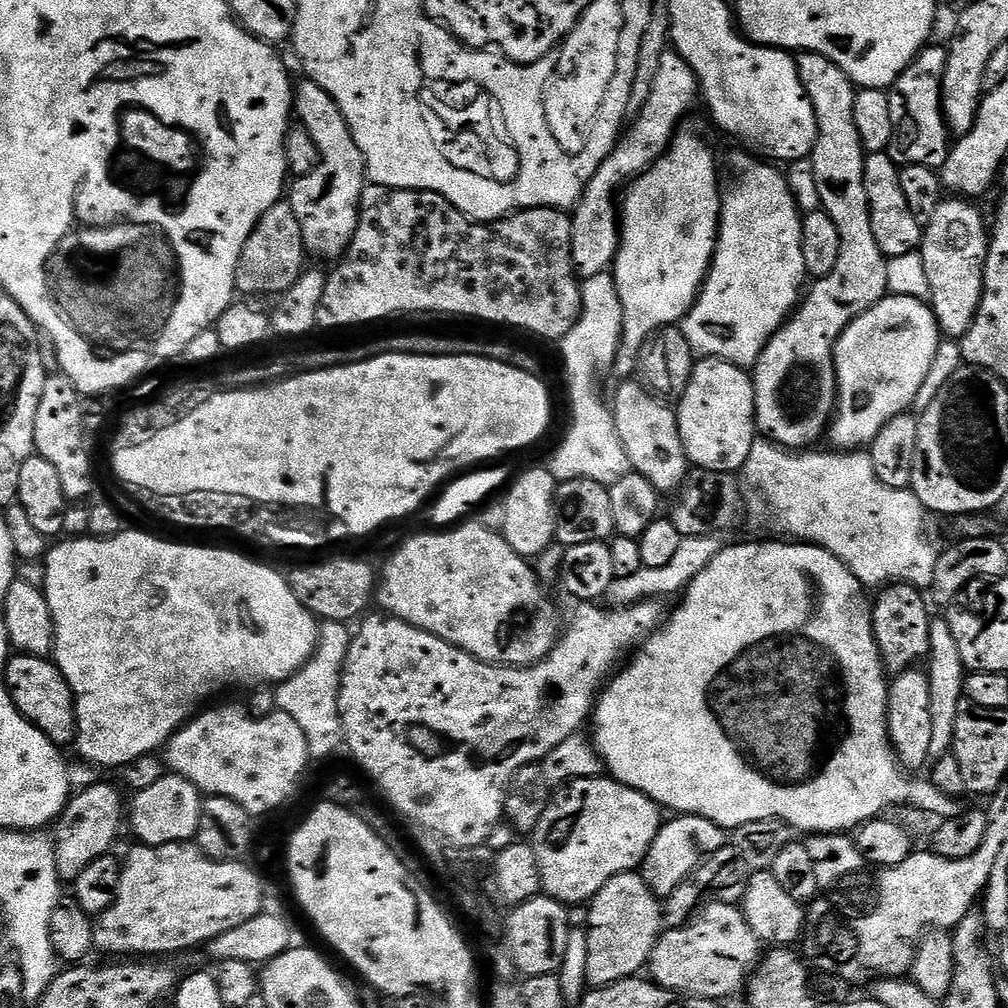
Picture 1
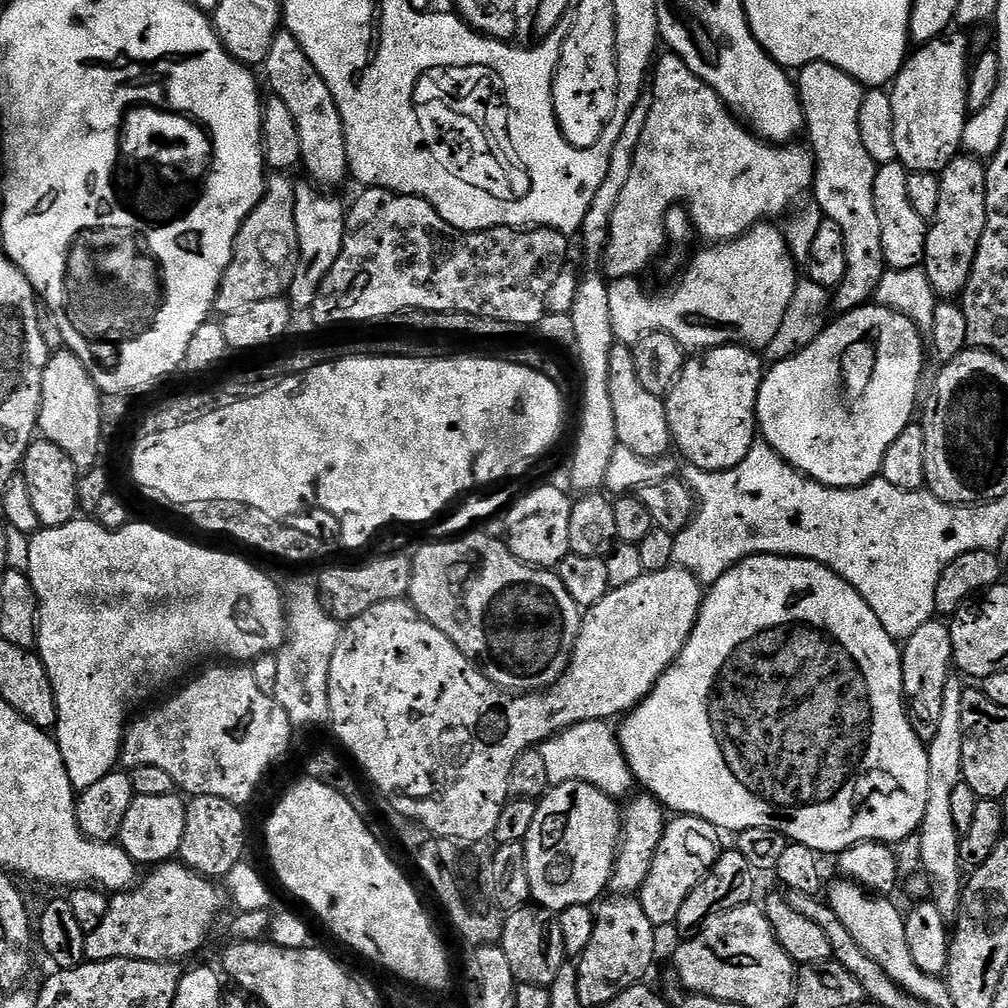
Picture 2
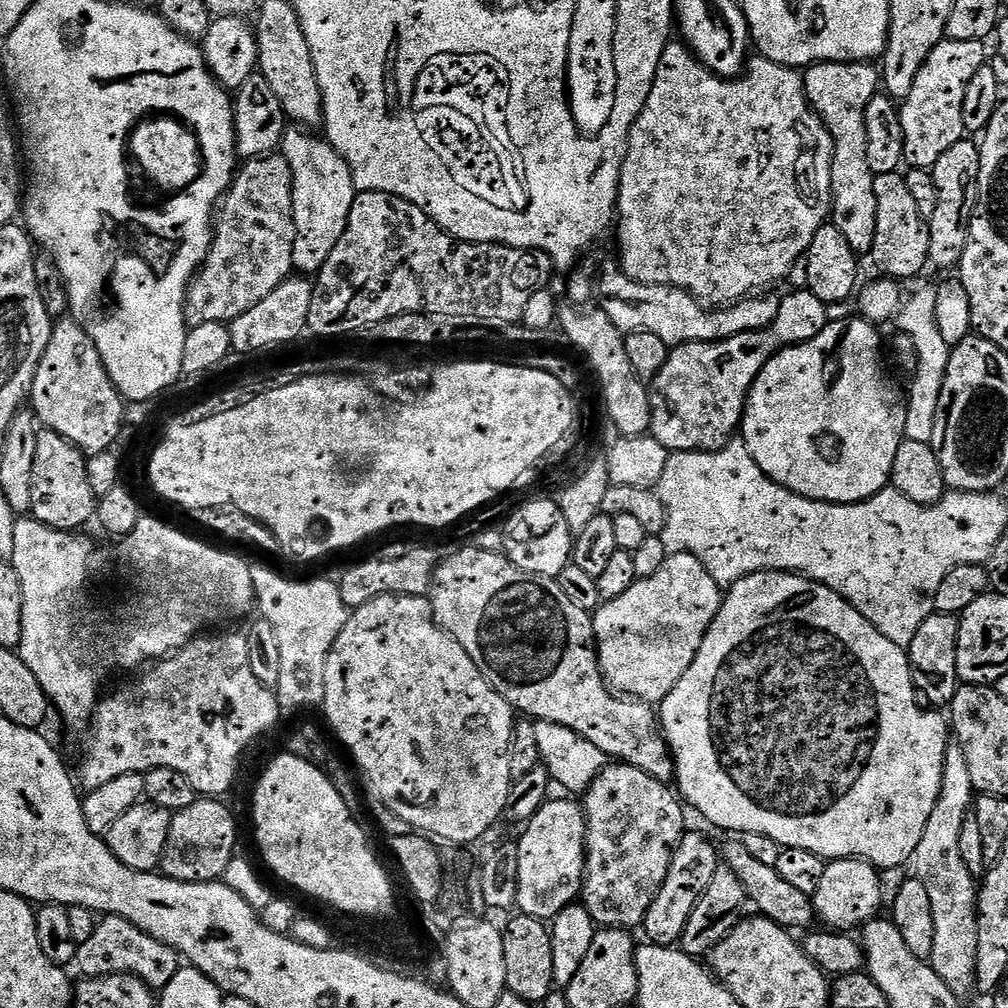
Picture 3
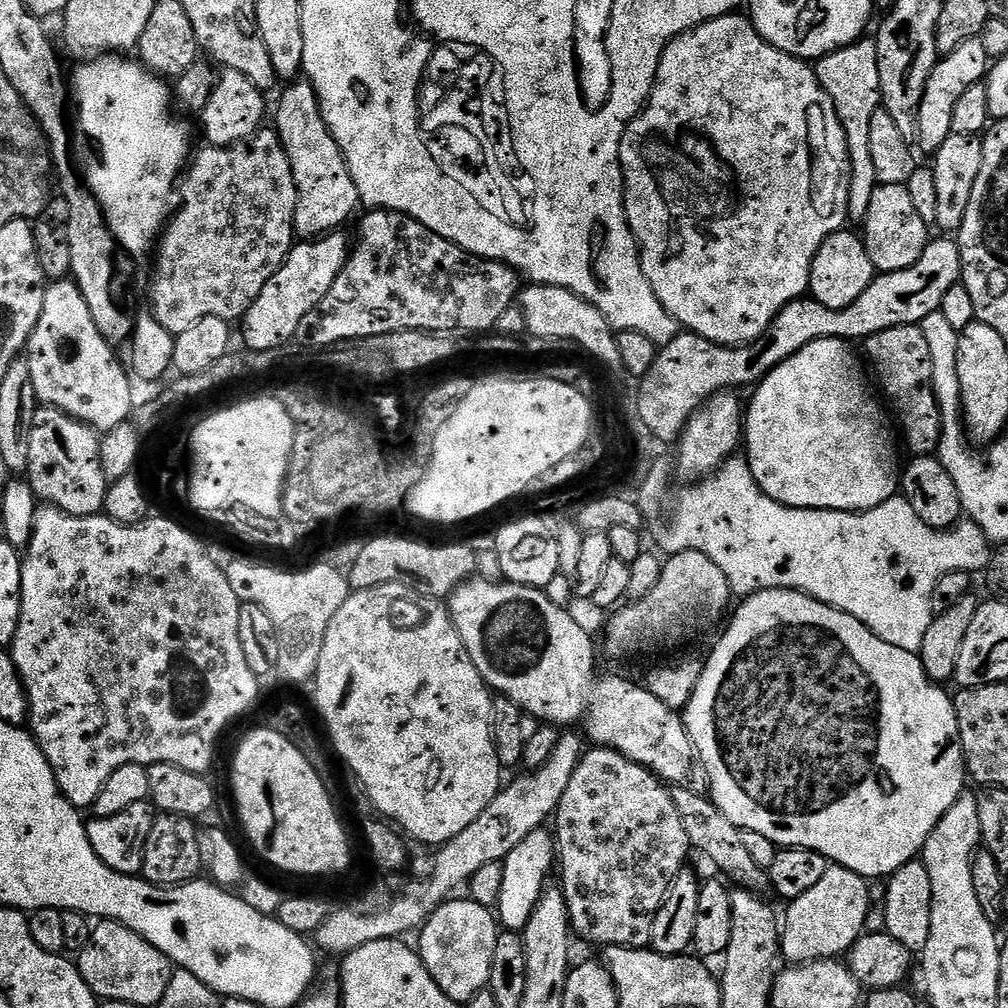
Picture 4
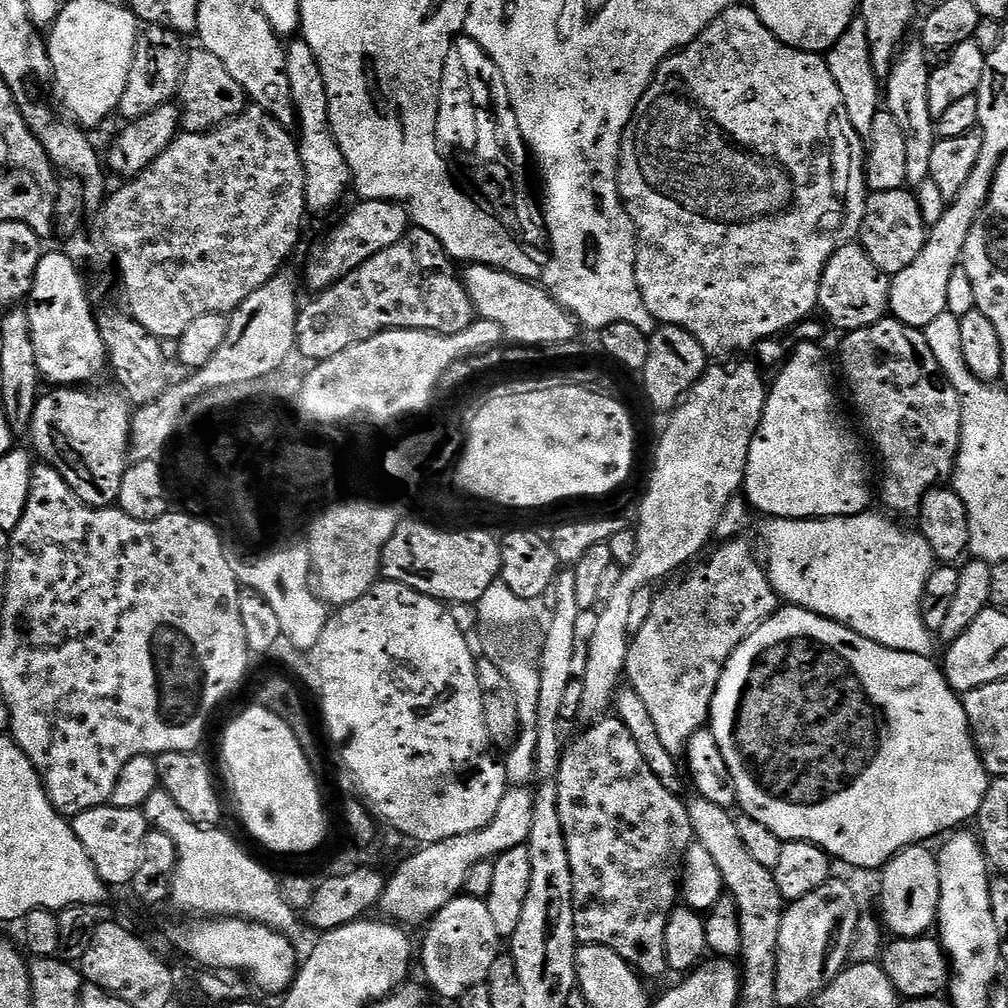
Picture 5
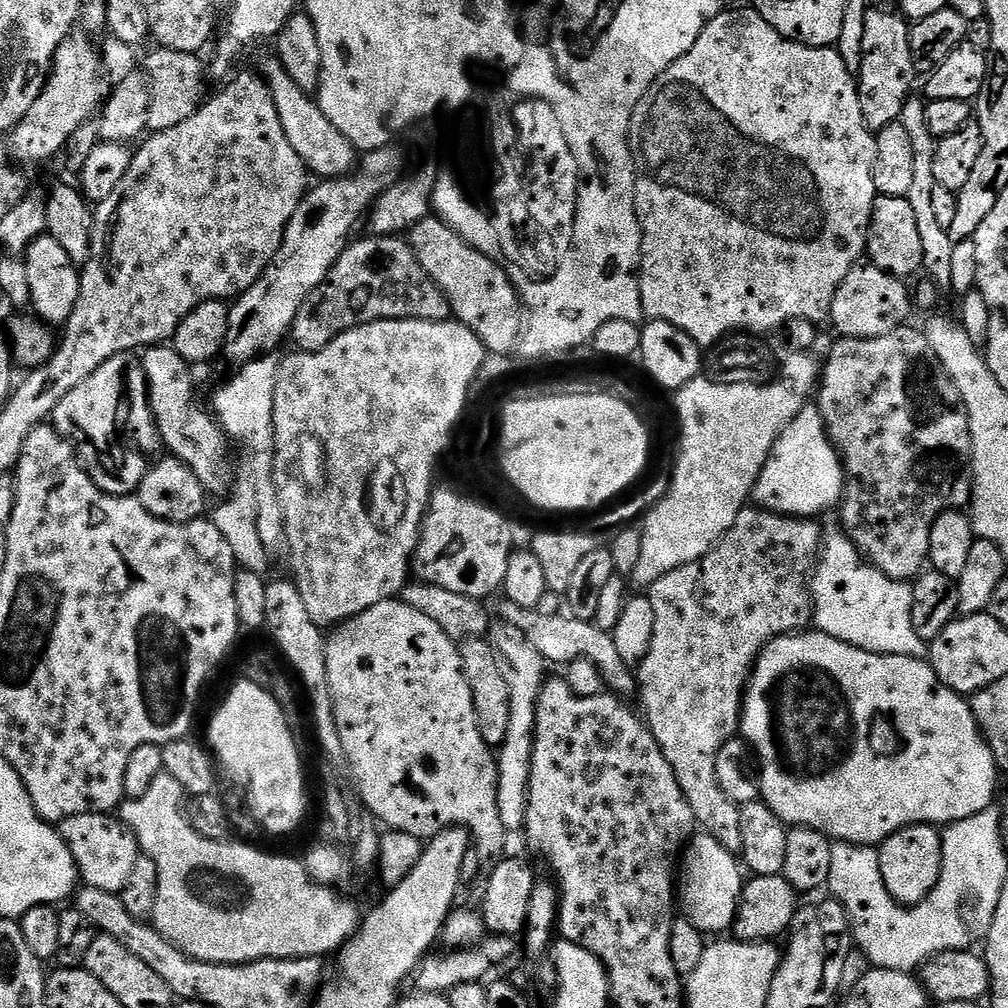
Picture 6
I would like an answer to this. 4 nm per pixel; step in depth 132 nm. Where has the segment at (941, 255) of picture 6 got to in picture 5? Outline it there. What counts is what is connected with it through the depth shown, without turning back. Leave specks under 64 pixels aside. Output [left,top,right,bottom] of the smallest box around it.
[886,43,938,186]

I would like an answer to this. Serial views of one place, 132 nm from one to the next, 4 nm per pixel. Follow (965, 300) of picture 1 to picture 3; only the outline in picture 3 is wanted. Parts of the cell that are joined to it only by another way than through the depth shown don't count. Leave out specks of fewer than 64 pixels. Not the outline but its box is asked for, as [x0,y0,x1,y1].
[928,138,980,268]

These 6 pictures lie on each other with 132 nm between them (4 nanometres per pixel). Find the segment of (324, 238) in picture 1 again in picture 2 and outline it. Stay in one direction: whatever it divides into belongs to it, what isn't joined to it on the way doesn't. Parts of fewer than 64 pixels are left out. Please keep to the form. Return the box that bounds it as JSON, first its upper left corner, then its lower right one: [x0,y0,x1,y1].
[262,30,349,190]

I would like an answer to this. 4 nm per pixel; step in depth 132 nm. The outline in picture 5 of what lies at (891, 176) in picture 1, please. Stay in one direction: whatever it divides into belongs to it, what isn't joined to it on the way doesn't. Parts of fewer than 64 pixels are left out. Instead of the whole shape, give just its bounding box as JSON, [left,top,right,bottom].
[858,187,928,277]

